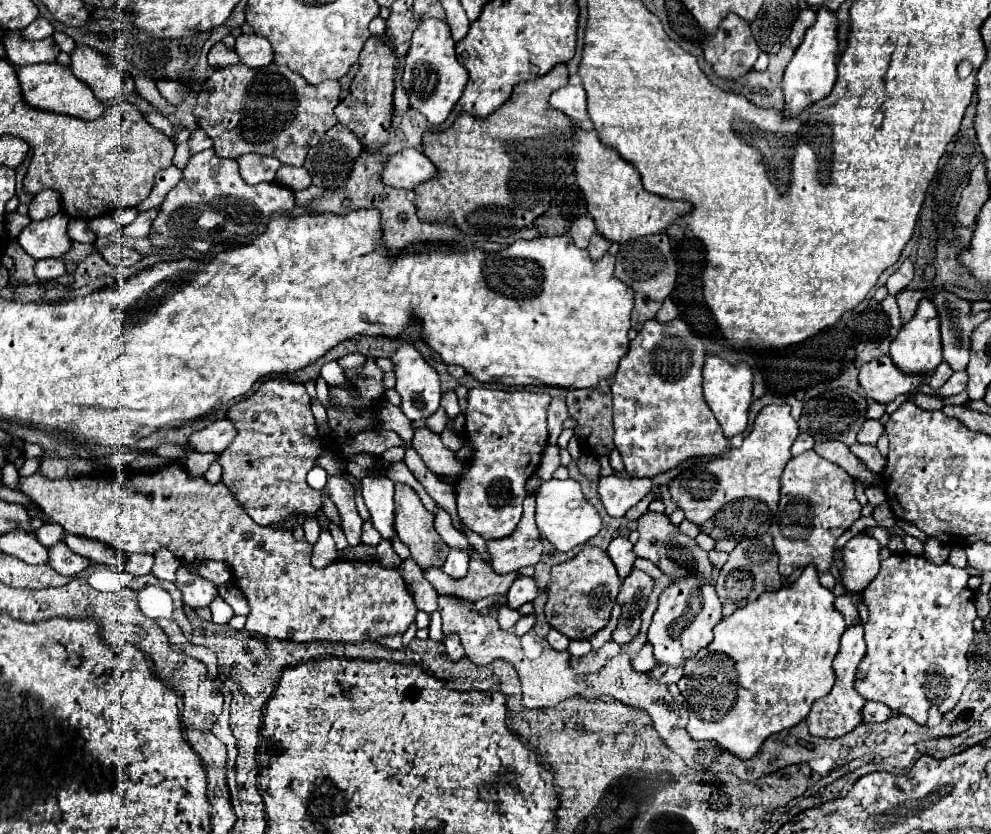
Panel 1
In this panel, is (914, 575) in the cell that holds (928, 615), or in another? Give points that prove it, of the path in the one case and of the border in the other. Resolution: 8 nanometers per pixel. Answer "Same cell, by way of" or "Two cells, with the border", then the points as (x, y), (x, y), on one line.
Same cell, by way of (931, 585)

